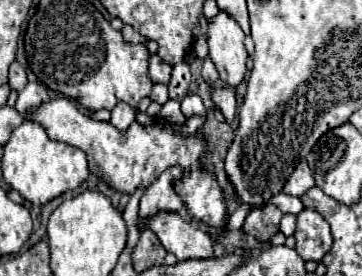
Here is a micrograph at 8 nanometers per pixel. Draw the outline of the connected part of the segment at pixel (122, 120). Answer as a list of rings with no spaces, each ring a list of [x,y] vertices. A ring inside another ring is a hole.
[[[116,103],[116,107],[114,107],[110,113],[112,113],[110,123],[112,123],[116,129],[120,129],[120,131],[128,129],[128,127],[132,125],[132,121],[136,119],[134,109],[132,109],[128,103]]]

